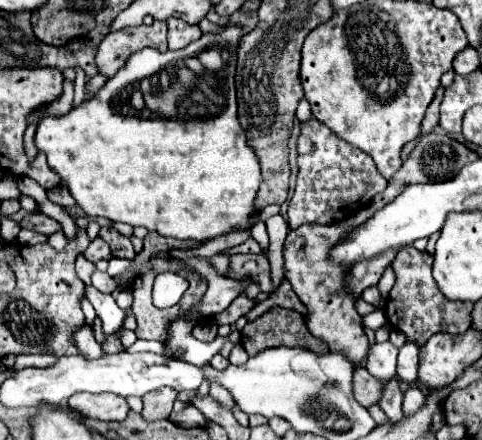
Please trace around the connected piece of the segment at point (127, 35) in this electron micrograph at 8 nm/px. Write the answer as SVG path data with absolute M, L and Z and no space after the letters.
M153 22L151 26L133 26L119 32L111 32L103 38L97 50L97 66L105 76L115 76L125 66L129 56L143 48L167 50L167 22Z

